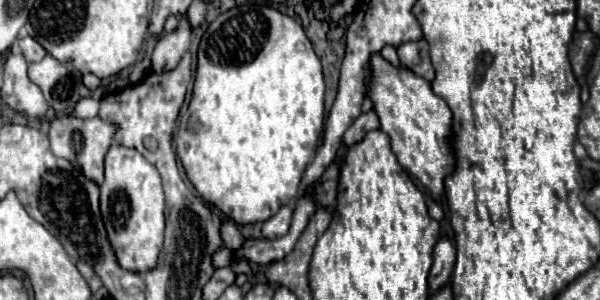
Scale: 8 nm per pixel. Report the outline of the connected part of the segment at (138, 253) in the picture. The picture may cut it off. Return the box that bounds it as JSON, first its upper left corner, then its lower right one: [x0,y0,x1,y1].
[100,144,164,274]

